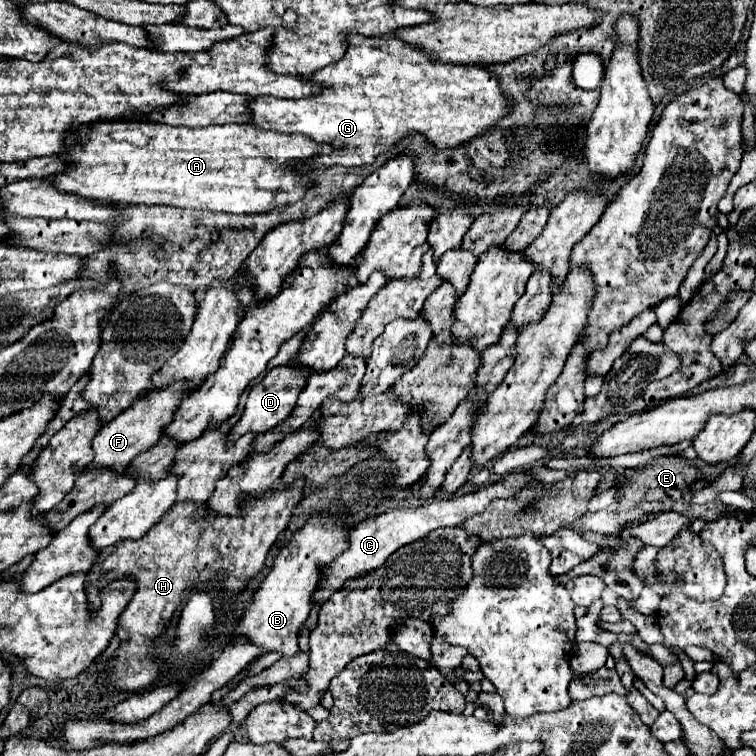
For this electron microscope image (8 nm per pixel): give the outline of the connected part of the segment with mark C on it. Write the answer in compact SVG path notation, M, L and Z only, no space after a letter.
M509 474L509 476L505 476L505 480L501 480L497 484L491 484L491 486L485 486L485 488L481 488L477 492L471 492L471 494L453 496L453 498L423 504L423 506L417 506L417 508L395 508L395 510L387 510L383 514L377 514L377 516L371 516L371 518L363 520L357 528L353 528L353 532L349 532L349 548L345 552L341 552L331 564L325 564L321 568L321 584L315 590L315 594L311 596L311 600L315 604L311 608L309 620L305 622L305 628L313 630L317 626L319 608L329 600L329 596L335 590L341 590L347 580L355 580L359 576L365 576L365 574L381 568L385 564L385 560L395 550L399 550L405 544L413 544L413 542L421 540L423 536L427 536L427 532L433 532L433 530L445 528L445 526L463 524L473 514L483 512L491 500L515 496L515 492L519 492L519 488L523 488L523 484L529 484L529 482L531 482L529 474Z

